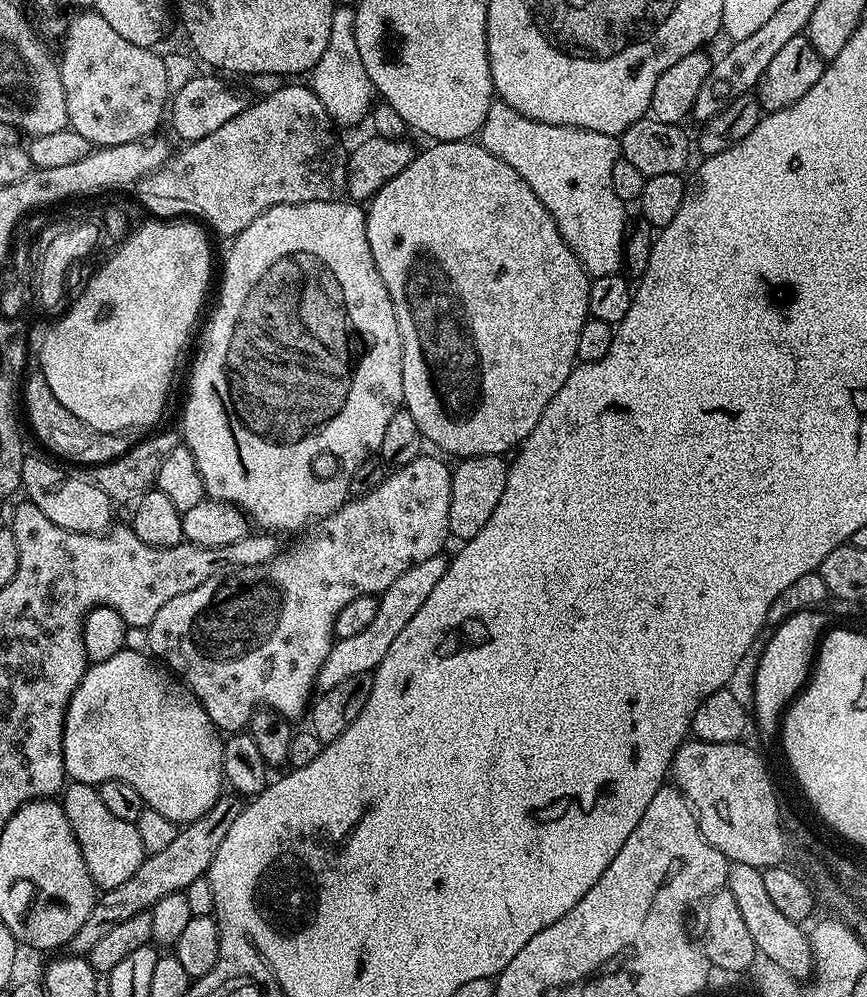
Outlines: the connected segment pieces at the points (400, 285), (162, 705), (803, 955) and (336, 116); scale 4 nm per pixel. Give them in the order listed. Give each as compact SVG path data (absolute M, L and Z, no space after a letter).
M442 140L429 145L425 152L417 151L410 166L406 166L402 174L390 178L390 182L386 182L375 196L367 201L364 218L370 254L374 256L374 266L378 266L378 274L382 274L382 282L386 282L386 290L394 306L394 318L398 322L402 346L403 407L410 414L410 418L418 422L418 430L427 443L429 440L434 447L449 452L450 455L456 456L455 458L508 454L508 451L511 453L523 444L524 439L534 430L534 426L538 426L538 418L542 418L550 398L554 398L554 394L562 390L562 382L566 382L577 363L578 334L585 320L589 319L590 277L580 265L580 259L562 238L546 206L542 206L534 190L526 186L514 166L506 166L502 158L490 154L490 150L486 150L483 144L472 140Z
M125 650L114 654L114 658L106 658L105 660L95 661L84 673L82 682L78 682L78 686L74 690L74 694L68 703L68 709L64 715L64 741L62 742L62 750L64 751L64 770L65 773L75 783L91 784L99 786L107 780L121 780L122 782L130 782L130 786L134 786L134 790L138 790L138 794L142 794L145 805L153 808L159 814L170 819L177 826L192 823L193 820L202 818L214 806L214 802L220 799L222 789L225 787L224 779L224 740L215 724L206 714L206 710L200 704L200 699L179 679L173 678L171 675L163 676L154 665L153 661L147 655L143 656L140 652L131 652Z
M732 864L728 870L727 891L734 894L734 902L738 902L738 910L742 910L742 918L754 937L756 951L763 959L775 962L788 971L793 978L805 981L814 972L812 959L812 941L809 933L804 933L797 921L791 920L774 906L774 902L764 890L761 869L752 872L749 864Z
M337 5L332 12L330 39L323 51L322 58L310 73L310 87L327 110L333 123L354 124L363 115L366 116L372 106L374 89L362 63L362 54L358 51L356 36L356 11L349 5Z

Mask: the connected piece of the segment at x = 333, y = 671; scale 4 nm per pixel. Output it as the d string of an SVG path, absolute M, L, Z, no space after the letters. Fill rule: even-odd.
M444 554L431 556L426 558L426 562L418 562L414 566L410 566L410 570L398 574L398 578L394 578L394 582L390 582L388 589L379 593L374 622L370 622L370 626L366 626L366 630L362 630L362 634L354 634L354 638L342 638L333 643L332 649L326 654L326 660L322 662L320 672L316 675L315 687L320 692L325 692L338 686L338 682L343 682L346 678L354 678L354 674L375 673L382 658L386 658L386 650L390 650L394 638L398 638L398 634L402 634L406 622L410 622L410 618L414 618L414 614L418 614L422 602L426 602L426 598L430 598L430 590L434 590L434 586L438 586L438 578L442 578L442 574L446 574L448 561L449 557Z

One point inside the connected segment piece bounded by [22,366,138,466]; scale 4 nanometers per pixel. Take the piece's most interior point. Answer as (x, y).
(57, 430)

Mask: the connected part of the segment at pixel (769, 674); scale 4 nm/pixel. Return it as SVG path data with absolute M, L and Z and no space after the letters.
M815 609L800 611L786 622L777 625L760 658L754 678L752 716L755 727L757 724L758 732L764 738L774 735L775 732L777 735L783 712L809 677L823 633L824 618L821 614L821 611Z

